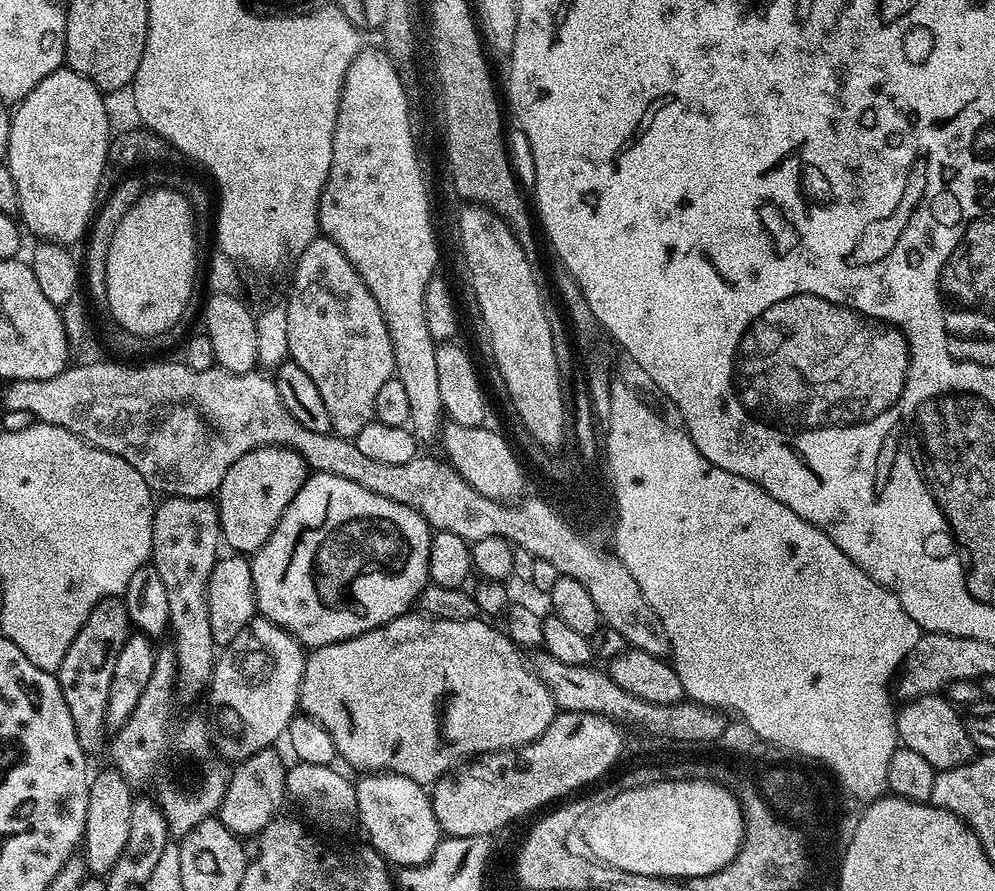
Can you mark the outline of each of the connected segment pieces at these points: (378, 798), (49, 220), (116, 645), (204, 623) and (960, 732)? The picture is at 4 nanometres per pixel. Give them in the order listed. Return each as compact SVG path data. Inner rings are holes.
M373 772L361 775L359 779L355 781L356 810L358 824L368 835L367 843L389 865L414 868L427 863L442 839L442 833L425 785L393 772Z
M61 66L57 72L51 72L49 76L42 78L42 82L38 82L38 86L34 86L34 90L30 90L30 94L26 94L26 98L15 105L16 112L14 108L14 111L11 113L10 150L8 151L6 163L10 174L14 178L14 186L18 186L18 202L20 203L18 216L22 221L23 227L27 229L27 231L29 228L34 235L40 236L36 238L39 238L41 241L72 246L75 240L83 241L86 233L89 231L90 225L94 219L94 209L98 204L96 191L100 188L100 179L104 176L104 167L109 167L110 164L108 158L108 146L110 143L108 108L104 105L104 100L106 100L105 93L96 88L94 82L90 82L82 74L73 72L72 69L67 66Z
M120 598L103 600L86 618L82 630L70 642L70 650L66 650L66 658L62 658L62 666L58 673L60 689L66 698L66 706L70 706L70 718L74 718L74 730L80 739L80 745L86 750L100 740L100 731L105 731L104 715L106 702L110 694L110 678L114 672L114 662L118 658L118 650L130 635L128 611Z
M170 496L161 499L152 513L152 554L150 563L158 570L162 583L166 586L166 599L170 601L170 630L176 634L176 686L175 695L184 700L192 700L200 691L209 687L212 672L216 669L218 646L210 634L210 610L208 609L208 583L214 570L218 553L222 548L220 534L220 510L212 498L199 500L185 496Z
M929 694L920 696L917 700L909 700L903 707L896 716L899 743L914 750L914 754L922 754L922 758L926 758L926 762L930 762L932 768L957 768L967 764L977 755L978 749L970 742L970 734L966 734L964 720L956 713L959 711L951 700L940 694Z

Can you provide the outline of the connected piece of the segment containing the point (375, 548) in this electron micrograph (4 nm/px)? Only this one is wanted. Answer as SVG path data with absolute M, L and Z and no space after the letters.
M312 472L305 480L302 490L294 494L290 506L282 514L278 526L270 534L270 538L251 557L252 573L254 574L254 594L256 595L256 610L263 619L274 622L280 628L304 645L305 649L330 646L334 642L342 642L354 638L363 632L381 628L386 622L405 615L408 608L419 601L422 590L430 583L428 579L428 563L434 532L422 518L422 514L410 506L402 506L398 502L390 502L390 498L382 498L382 494L374 494L366 490L366 486L358 486L358 482L350 482L350 478L338 478L334 474Z

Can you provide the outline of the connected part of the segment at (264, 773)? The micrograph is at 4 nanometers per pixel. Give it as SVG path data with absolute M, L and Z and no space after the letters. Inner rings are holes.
M275 747L263 748L239 761L228 778L228 789L220 803L218 819L241 838L252 838L263 832L273 816L286 804L288 768Z

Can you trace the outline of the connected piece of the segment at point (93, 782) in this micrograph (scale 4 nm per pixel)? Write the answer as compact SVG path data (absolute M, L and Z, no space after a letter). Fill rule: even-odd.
M105 767L105 772L100 772L91 777L88 786L88 801L86 802L86 826L84 827L84 839L82 841L82 855L88 866L89 873L107 874L121 854L126 850L126 838L130 838L130 810L134 799L134 789L128 783L127 778L115 768Z

